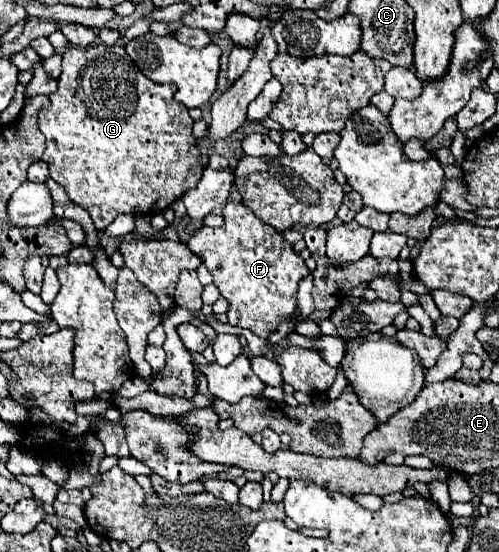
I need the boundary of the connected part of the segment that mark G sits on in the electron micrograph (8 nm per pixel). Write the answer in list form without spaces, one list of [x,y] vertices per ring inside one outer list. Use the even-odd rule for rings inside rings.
[[[94,45],[94,47],[86,47],[86,49],[78,49],[78,47],[70,47],[66,49],[66,53],[62,55],[62,75],[58,77],[58,89],[50,95],[52,107],[48,111],[40,113],[40,131],[46,137],[46,151],[42,155],[42,159],[46,163],[50,163],[50,177],[56,179],[60,185],[64,185],[64,189],[68,191],[68,197],[80,205],[82,209],[86,209],[96,225],[98,231],[104,231],[118,215],[156,215],[160,211],[166,211],[166,207],[170,207],[176,199],[180,199],[188,189],[196,187],[202,169],[200,169],[200,161],[194,149],[194,135],[192,135],[192,117],[188,115],[186,105],[180,105],[174,99],[174,85],[158,85],[154,81],[150,81],[148,77],[142,75],[140,69],[136,69],[136,65],[132,65],[132,59],[128,57],[128,53],[124,51],[122,45]]]

